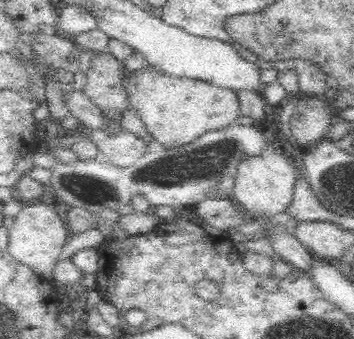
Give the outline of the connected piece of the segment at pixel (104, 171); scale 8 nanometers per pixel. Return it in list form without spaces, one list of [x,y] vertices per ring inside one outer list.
[[[234,123],[230,126],[226,126],[222,129],[212,129],[210,131],[206,131],[206,133],[200,134],[200,137],[196,137],[194,141],[190,141],[188,143],[176,146],[168,146],[165,147],[163,151],[156,152],[146,152],[134,165],[127,167],[126,169],[116,168],[110,163],[101,163],[98,160],[84,160],[83,162],[78,163],[70,163],[70,165],[59,165],[56,169],[56,164],[54,164],[54,157],[50,155],[48,152],[42,151],[34,151],[33,153],[33,165],[35,167],[43,167],[50,168],[55,171],[50,178],[47,185],[51,187],[54,191],[54,195],[56,198],[62,202],[66,203],[68,206],[76,206],[89,209],[94,213],[99,213],[102,209],[120,209],[120,205],[126,205],[126,203],[130,203],[130,200],[137,193],[142,194],[152,206],[159,205],[168,205],[168,207],[176,207],[176,206],[185,206],[185,207],[196,207],[201,201],[207,200],[208,198],[232,198],[233,197],[233,189],[235,188],[236,182],[238,181],[238,175],[240,175],[240,166],[242,161],[247,160],[248,158],[259,158],[265,154],[265,151],[271,146],[269,142],[266,142],[262,133],[251,125],[242,125],[240,123]]]

